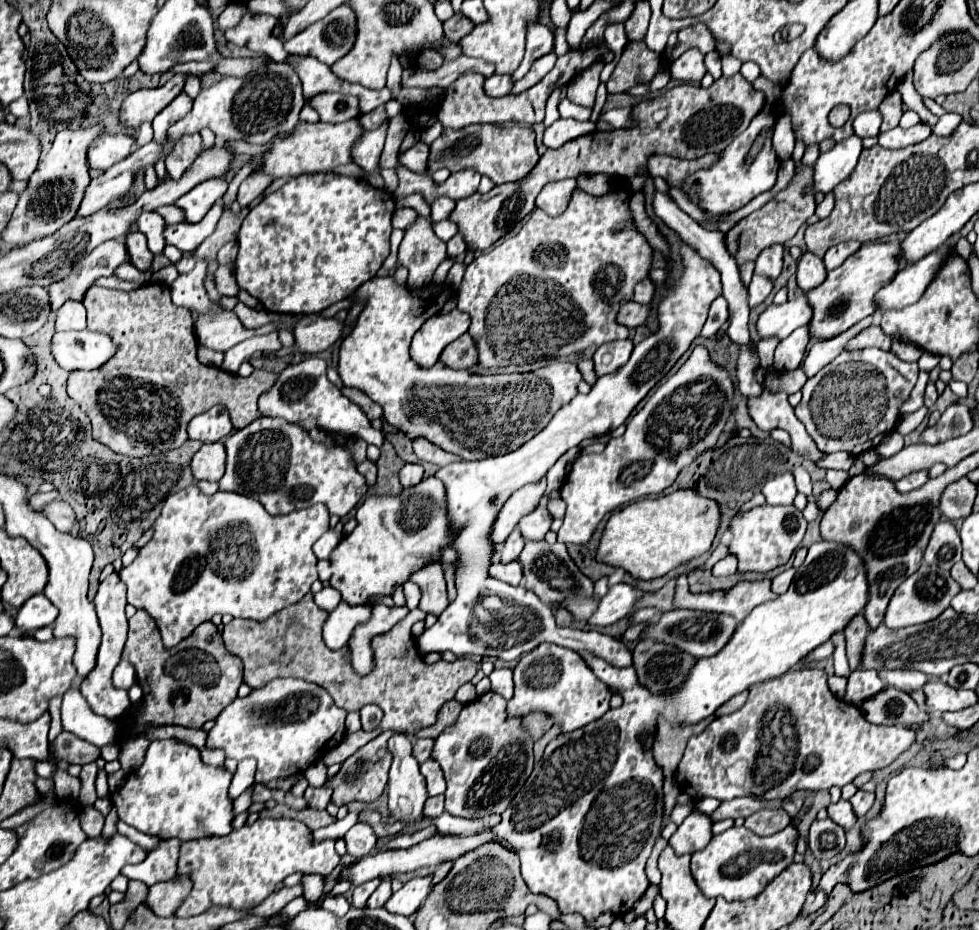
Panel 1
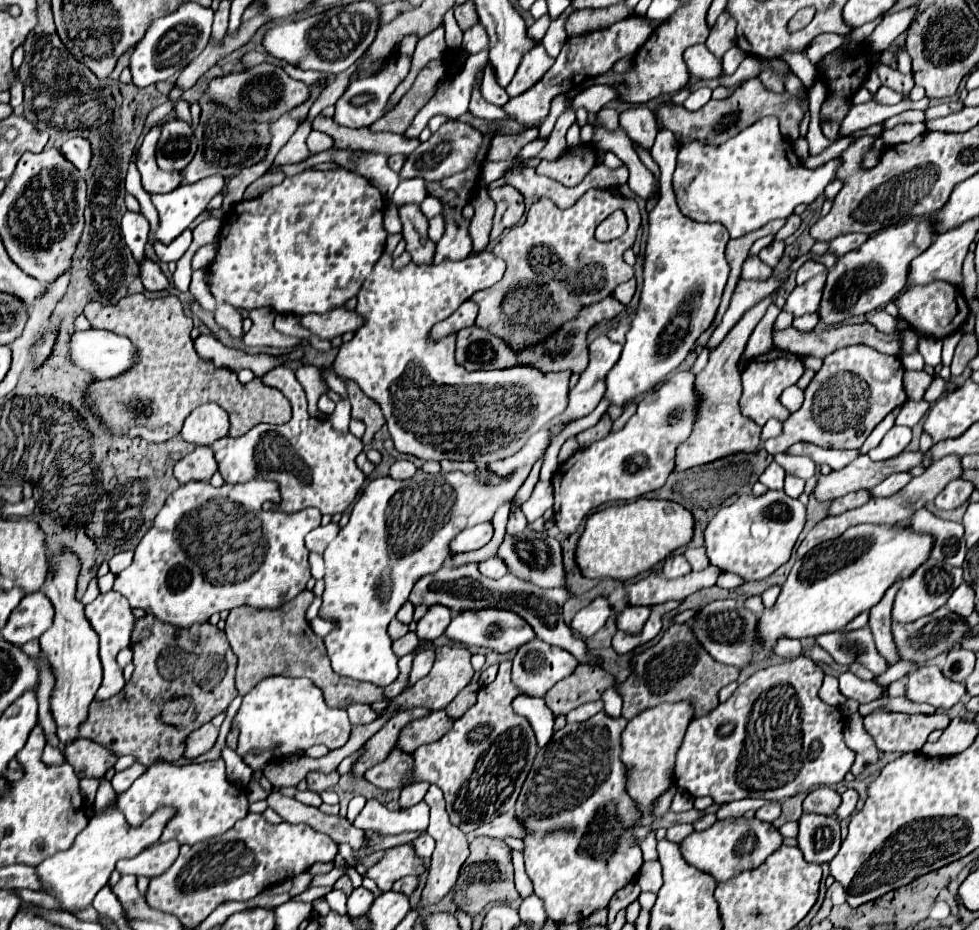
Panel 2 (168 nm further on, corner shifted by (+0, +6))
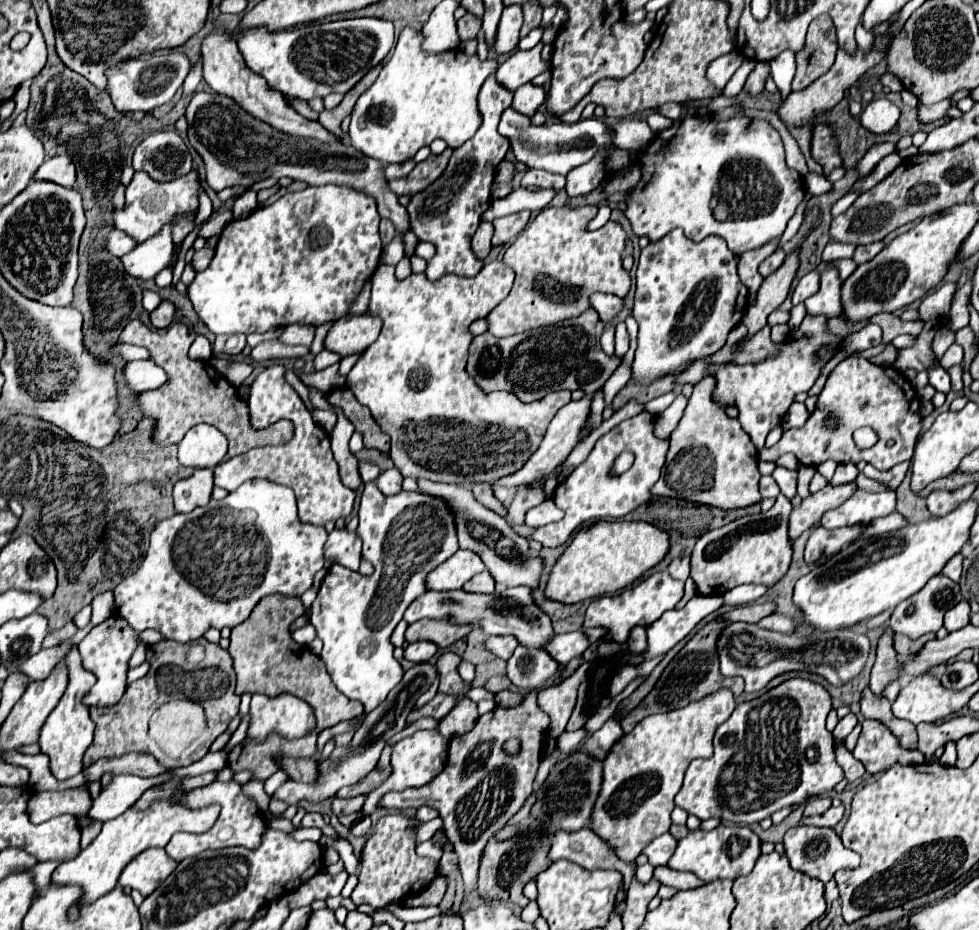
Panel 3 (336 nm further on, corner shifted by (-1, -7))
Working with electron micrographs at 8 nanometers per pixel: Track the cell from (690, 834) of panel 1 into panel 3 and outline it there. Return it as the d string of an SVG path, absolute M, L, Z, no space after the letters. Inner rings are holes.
M665 832L647 844L643 848L643 854L647 856L649 864L653 868L657 868L657 866L665 866L669 862L671 854L675 852L675 846L677 846L677 840L669 832Z

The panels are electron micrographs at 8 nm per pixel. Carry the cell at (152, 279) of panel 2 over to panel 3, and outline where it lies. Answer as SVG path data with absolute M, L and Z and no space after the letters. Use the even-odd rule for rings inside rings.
M165 300L165 302L151 314L151 324L153 324L153 328L167 328L167 326L173 322L173 316L175 316L175 306L173 306L173 302Z

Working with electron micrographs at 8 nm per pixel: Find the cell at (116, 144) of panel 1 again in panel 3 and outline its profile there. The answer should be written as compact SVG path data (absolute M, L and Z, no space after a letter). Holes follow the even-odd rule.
M53 156L51 160L47 160L39 166L33 180L55 182L59 186L71 188L75 184L75 164L71 162L69 156Z

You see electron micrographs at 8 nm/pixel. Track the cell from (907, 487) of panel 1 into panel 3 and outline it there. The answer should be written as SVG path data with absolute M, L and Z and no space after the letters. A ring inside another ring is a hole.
M855 490L847 502L843 502L835 510L827 510L821 518L821 526L827 530L853 526L853 524L869 524L875 518L887 516L895 510L895 492L865 492Z

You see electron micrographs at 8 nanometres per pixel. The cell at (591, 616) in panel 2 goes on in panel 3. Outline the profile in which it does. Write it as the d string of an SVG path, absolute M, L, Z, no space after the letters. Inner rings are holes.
M567 632L567 634L555 636L547 644L547 654L551 654L551 658L559 662L559 666L565 666L571 658L581 656L587 650L587 646L589 646L589 640L583 636L583 632Z

